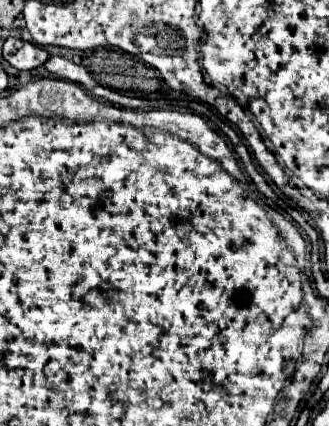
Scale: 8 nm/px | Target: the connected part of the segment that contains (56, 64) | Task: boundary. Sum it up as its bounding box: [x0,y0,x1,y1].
[45,57,87,87]

